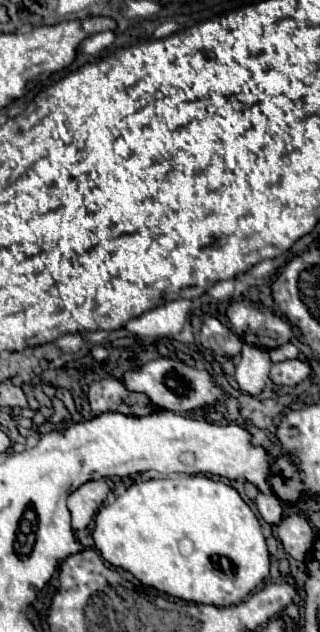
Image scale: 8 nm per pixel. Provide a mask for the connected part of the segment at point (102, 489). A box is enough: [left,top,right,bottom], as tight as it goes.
[67,480,109,530]

